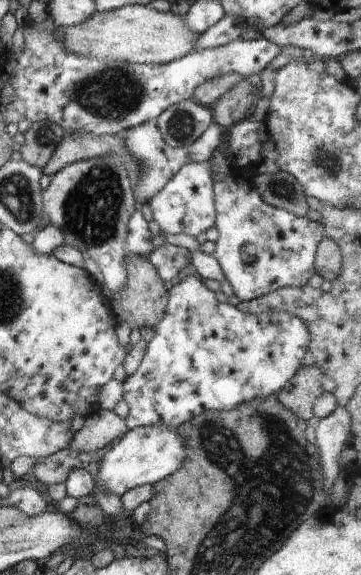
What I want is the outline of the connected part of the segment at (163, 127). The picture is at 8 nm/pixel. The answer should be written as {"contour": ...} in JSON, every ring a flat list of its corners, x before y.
{"contour":[[190,99,167,107,156,125,167,146,188,149,200,142,212,122,211,109]]}

